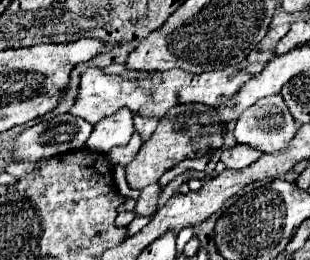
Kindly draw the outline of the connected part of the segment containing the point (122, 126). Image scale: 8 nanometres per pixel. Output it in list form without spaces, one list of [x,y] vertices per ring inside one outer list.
[[[122,108],[120,112],[100,120],[88,138],[88,148],[96,152],[110,152],[114,146],[124,146],[134,134],[132,112]]]

